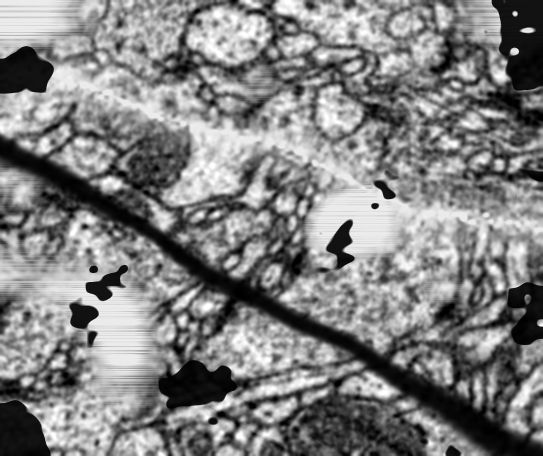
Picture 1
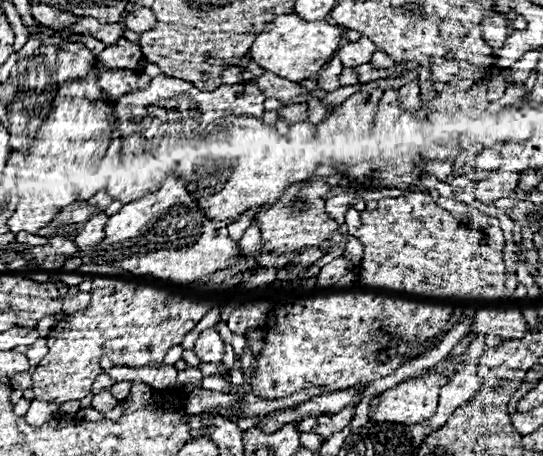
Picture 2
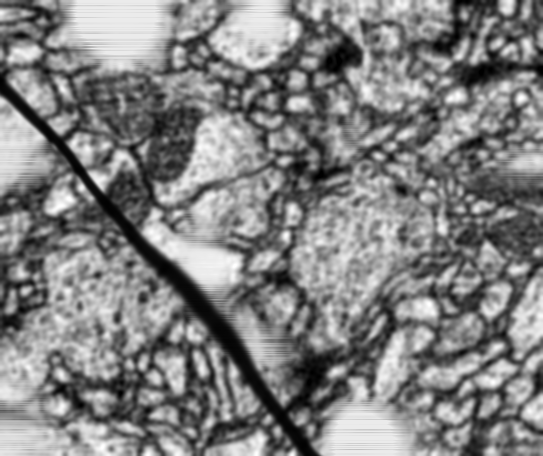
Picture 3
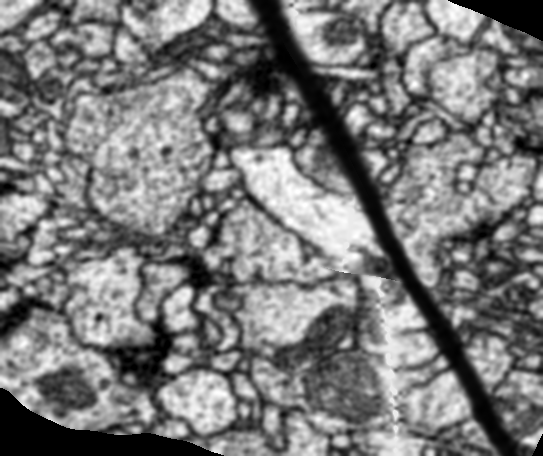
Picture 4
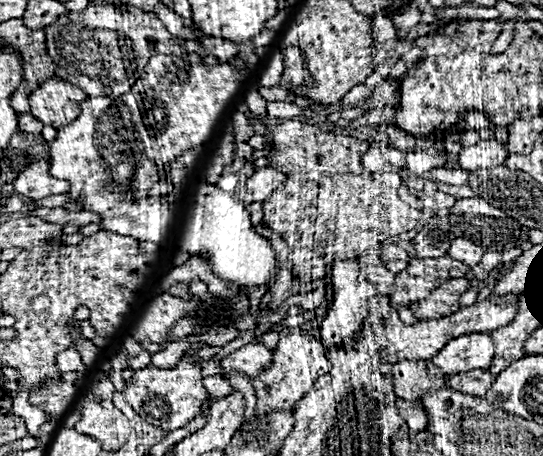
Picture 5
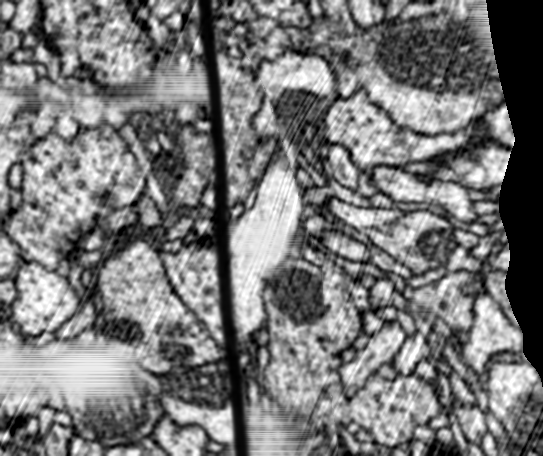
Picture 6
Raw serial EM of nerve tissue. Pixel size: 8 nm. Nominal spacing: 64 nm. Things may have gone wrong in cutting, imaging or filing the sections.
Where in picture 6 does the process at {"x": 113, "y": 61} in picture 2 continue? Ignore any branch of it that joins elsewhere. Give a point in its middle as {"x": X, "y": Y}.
{"x": 56, "y": 445}

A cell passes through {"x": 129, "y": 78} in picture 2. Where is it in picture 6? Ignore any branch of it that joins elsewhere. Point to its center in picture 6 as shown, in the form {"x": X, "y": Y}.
{"x": 84, "y": 453}

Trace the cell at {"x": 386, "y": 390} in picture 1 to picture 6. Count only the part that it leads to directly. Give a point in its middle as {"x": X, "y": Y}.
{"x": 373, "y": 144}

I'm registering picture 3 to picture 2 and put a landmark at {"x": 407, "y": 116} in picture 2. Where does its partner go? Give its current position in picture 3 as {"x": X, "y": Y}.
{"x": 374, "y": 76}

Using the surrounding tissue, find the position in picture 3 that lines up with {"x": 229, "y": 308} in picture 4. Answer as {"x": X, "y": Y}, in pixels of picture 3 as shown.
{"x": 276, "y": 133}

